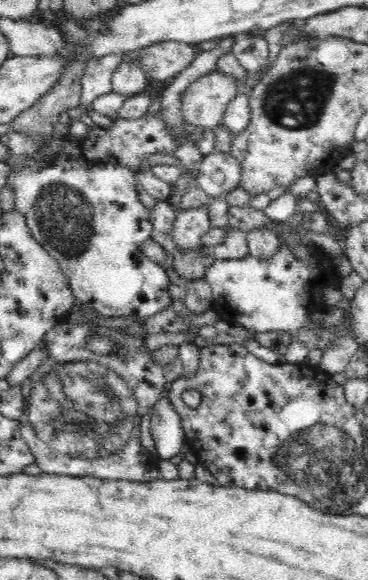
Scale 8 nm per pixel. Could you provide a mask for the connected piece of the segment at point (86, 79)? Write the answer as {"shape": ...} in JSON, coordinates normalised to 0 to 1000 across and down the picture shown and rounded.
{"shape":[[[296,95],[283,102],[234,107],[217,133],[217,186],[242,190],[261,167],[304,157],[304,126],[334,107],[334,97]]]}

